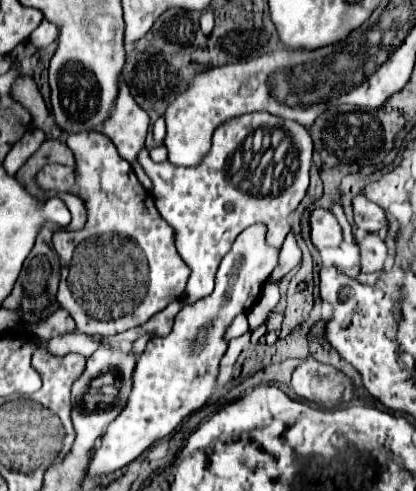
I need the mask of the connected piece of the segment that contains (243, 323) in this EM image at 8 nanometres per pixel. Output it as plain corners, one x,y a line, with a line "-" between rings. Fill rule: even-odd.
239,314
236,316
234,324
228,328
228,332
226,332
226,340
230,340
230,338
236,338
236,336
244,334
246,330
248,330
248,320
246,320
246,314

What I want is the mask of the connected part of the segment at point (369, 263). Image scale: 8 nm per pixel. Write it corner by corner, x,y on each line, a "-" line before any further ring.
366,234
360,242
360,272
380,272
384,268
388,248
376,234

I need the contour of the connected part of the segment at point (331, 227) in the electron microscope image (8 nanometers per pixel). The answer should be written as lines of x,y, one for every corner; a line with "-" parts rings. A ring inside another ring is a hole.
314,208
310,212
310,238
318,250
338,246
342,242
342,228
334,214
326,212
324,208

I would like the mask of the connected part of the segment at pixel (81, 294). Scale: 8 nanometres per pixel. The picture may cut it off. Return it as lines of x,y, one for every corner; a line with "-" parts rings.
90,130
90,132
70,134
66,138
66,144
70,146
70,150
74,150
76,166
68,168
58,164
46,164
36,174
36,184
42,190
70,192
82,198
88,210
88,220
82,230
54,232
52,242
62,262
62,278
60,278
56,300
62,308
70,312
78,330
82,330
84,334
114,336
146,324
156,312
164,310
170,302
180,300
186,288
186,280
190,276
190,268
180,258
174,246
174,240
176,240
174,228
166,224
166,220
162,220
162,216
154,206
152,194
142,188
130,164
118,154
114,142
108,136
100,132
94,134
94,130

